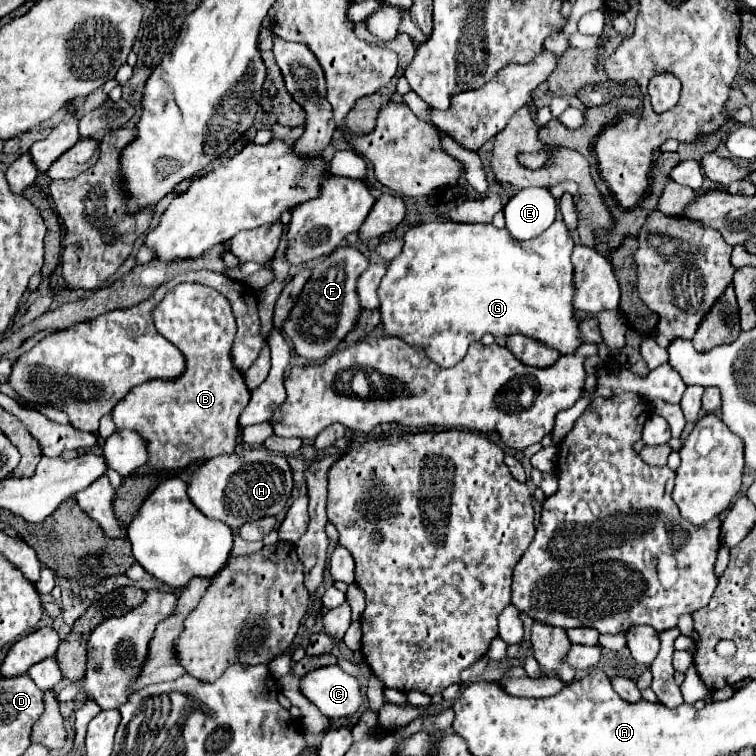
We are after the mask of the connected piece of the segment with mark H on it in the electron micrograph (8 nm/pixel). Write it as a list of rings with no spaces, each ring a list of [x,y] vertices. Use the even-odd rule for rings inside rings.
[[[246,450],[240,454],[224,454],[204,462],[188,482],[188,498],[192,504],[208,518],[222,520],[232,530],[246,522],[286,512],[294,486],[286,456],[266,450]]]

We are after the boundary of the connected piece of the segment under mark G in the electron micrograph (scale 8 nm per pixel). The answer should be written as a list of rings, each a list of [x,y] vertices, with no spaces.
[[[554,220],[552,226],[550,226],[548,230],[544,230],[538,238],[532,238],[532,240],[526,240],[526,242],[514,240],[506,228],[498,230],[498,228],[494,228],[492,224],[430,222],[430,224],[412,226],[412,228],[406,232],[406,236],[404,236],[402,254],[390,262],[388,272],[386,272],[386,276],[382,278],[382,284],[380,284],[380,290],[378,290],[380,310],[382,310],[382,326],[384,326],[384,330],[386,330],[388,336],[398,336],[398,338],[406,340],[408,344],[414,344],[414,346],[424,348],[426,354],[428,354],[434,362],[438,362],[440,366],[444,366],[444,368],[456,366],[456,364],[462,360],[462,356],[466,354],[468,344],[474,342],[474,340],[480,340],[486,332],[494,334],[496,338],[500,338],[500,336],[510,336],[510,334],[522,334],[522,336],[528,336],[528,338],[538,340],[540,344],[546,344],[548,348],[556,348],[562,356],[574,354],[574,352],[584,344],[584,338],[582,338],[582,334],[580,334],[580,322],[576,320],[576,308],[574,308],[574,284],[572,284],[574,268],[572,268],[572,262],[570,262],[572,248],[574,248],[572,236],[570,236],[570,232],[568,232],[568,228],[566,228],[566,224],[564,224],[562,220]]]

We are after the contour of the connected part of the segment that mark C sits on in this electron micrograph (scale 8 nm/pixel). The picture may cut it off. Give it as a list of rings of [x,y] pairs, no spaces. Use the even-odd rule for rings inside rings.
[[[324,666],[306,674],[302,692],[328,718],[352,716],[364,700],[360,682],[338,666]]]

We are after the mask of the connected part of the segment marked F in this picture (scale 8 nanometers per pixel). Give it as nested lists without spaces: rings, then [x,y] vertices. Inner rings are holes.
[[[350,246],[334,250],[322,262],[312,268],[308,282],[304,284],[288,320],[284,320],[284,334],[290,338],[294,352],[310,362],[318,362],[330,356],[346,338],[346,334],[356,326],[362,312],[356,280],[368,268],[368,260]]]

